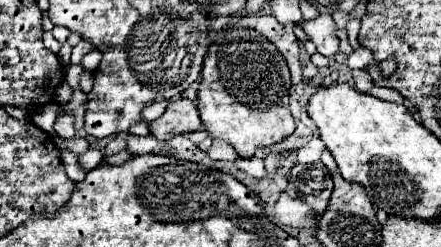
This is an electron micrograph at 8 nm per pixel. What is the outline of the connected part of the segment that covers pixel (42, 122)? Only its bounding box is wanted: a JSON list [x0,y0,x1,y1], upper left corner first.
[33,103,63,135]

